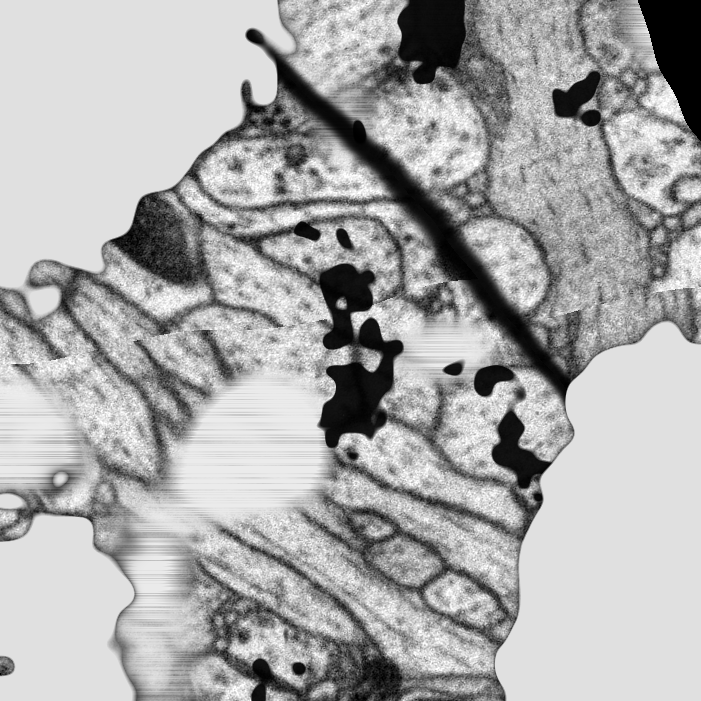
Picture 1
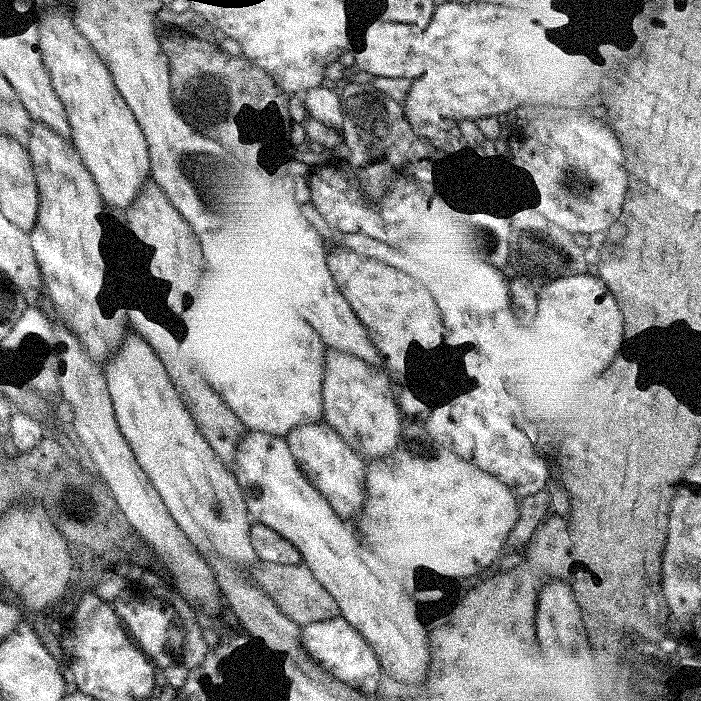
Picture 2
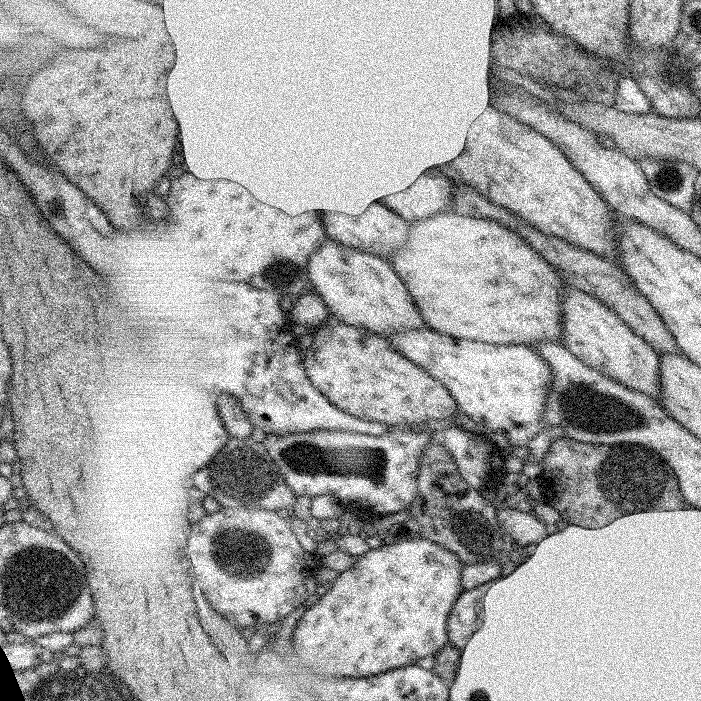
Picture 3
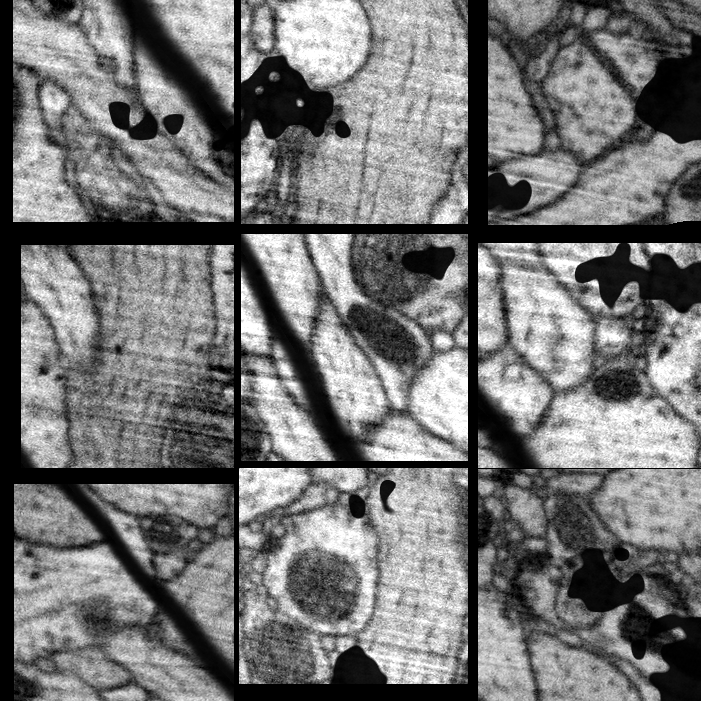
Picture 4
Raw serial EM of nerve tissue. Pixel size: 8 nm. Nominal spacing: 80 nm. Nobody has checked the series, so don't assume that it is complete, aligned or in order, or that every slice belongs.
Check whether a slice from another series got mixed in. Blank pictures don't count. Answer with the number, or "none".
none

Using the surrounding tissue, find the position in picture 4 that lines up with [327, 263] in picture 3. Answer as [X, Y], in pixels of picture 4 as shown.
[573, 378]

